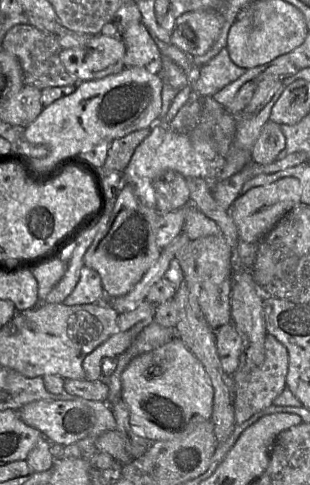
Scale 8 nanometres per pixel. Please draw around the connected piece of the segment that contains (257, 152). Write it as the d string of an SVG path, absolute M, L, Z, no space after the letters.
M268 120L252 149L252 162L267 165L276 160L278 153L285 147L285 136L280 124Z

